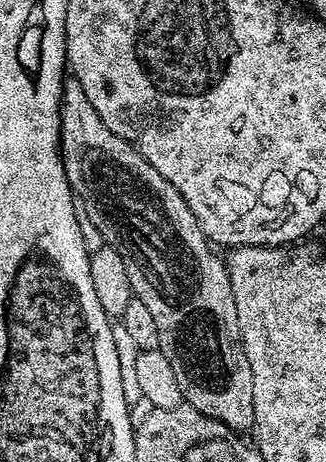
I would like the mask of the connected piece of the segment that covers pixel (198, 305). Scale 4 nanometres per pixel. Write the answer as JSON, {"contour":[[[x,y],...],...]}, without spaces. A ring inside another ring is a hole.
{"contour":[[[75,78],[65,79],[64,93],[60,96],[60,157],[64,160],[72,191],[99,232],[99,239],[122,254],[126,274],[130,274],[133,297],[146,302],[158,325],[159,350],[166,354],[170,366],[174,366],[174,374],[178,374],[183,403],[226,425],[233,433],[255,429],[254,374],[250,374],[250,362],[246,362],[240,341],[238,310],[234,310],[227,263],[216,257],[217,249],[198,226],[198,218],[194,218],[182,194],[142,158],[133,144],[126,142],[126,138],[118,138],[118,134],[98,118],[98,110],[90,106],[86,90],[82,90]]]}

